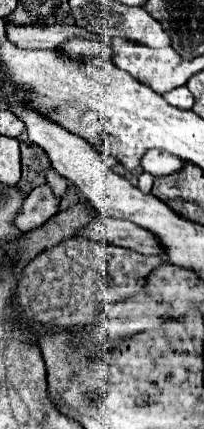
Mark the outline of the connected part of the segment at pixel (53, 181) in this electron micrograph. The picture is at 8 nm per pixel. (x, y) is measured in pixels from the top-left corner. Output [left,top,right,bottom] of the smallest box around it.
[45,169,67,197]

